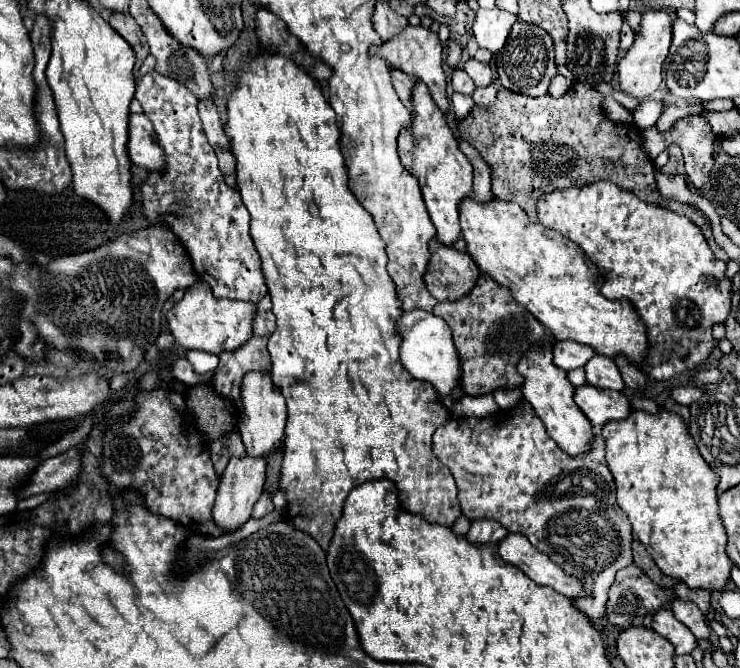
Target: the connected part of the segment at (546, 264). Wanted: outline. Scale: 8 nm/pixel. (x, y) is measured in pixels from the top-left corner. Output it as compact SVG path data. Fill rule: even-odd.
M465 198L459 206L459 214L461 214L461 234L463 240L467 242L467 252L475 260L475 264L481 270L485 270L495 282L507 286L513 298L523 308L527 308L549 330L549 334L553 334L555 340L573 340L579 344L587 344L597 354L609 358L629 356L629 360L633 360L633 364L637 364L639 368L645 364L649 354L649 342L637 310L629 300L607 300L605 296L601 296L599 288L605 284L605 276L601 276L597 264L593 264L581 252L581 248L577 248L577 244L545 228L539 222L529 222L527 214L521 210L517 202L493 200L489 204L479 204L473 202L471 198Z

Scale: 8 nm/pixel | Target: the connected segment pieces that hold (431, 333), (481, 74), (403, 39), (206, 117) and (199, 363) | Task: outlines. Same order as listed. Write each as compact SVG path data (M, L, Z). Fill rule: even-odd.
M411 310L405 312L399 320L399 334L403 336L401 344L401 362L409 374L421 380L429 380L435 390L443 396L443 404L453 410L453 390L461 382L461 368L459 368L459 356L453 344L451 328L441 320L439 316L433 316L425 310Z
M469 58L463 64L463 70L471 76L471 80L475 82L475 86L485 88L489 84L493 84L493 74L491 74L491 66L487 62L477 62L475 58Z
M407 26L403 32L399 32L395 38L391 38L389 42L383 42L381 48L371 50L371 56L381 56L385 58L385 62L389 64L389 68L397 68L409 76L413 76L419 82L425 82L425 86L429 88L435 104L439 106L441 112L449 112L449 98L447 98L447 78L443 72L443 60L441 60L441 44L435 32L431 32L429 28L423 26Z
M201 100L199 102L199 116L203 120L203 128L205 128L205 134L209 138L209 144L213 148L219 146L219 148L229 150L229 136L225 136L223 122L221 122L219 112L217 112L217 108L211 100Z
M187 350L185 352L185 358L191 362L191 366L193 366L193 370L197 372L197 374L207 374L207 372L211 372L213 368L217 368L217 364L219 364L219 358L215 356L215 354L209 354L209 352L201 352L201 350Z

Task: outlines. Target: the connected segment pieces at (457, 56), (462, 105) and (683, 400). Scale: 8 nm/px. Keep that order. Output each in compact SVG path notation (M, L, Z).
M449 40L449 48L447 48L447 66L451 68L451 70L455 70L457 68L457 64L461 62L461 54L463 54L463 48L459 46L459 42L457 40Z
M453 92L453 94L451 94L451 104L453 104L455 116L457 116L459 120L465 118L465 116L471 112L471 108L475 106L473 100L471 100L471 96L465 96L465 94L459 94L459 92Z
M675 388L675 390L671 392L671 398L673 398L673 402L677 402L677 404L691 404L691 402L695 402L701 394L703 394L703 392L701 392L699 388Z

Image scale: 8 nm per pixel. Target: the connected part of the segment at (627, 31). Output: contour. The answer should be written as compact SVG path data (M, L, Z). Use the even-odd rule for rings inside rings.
M623 22L623 30L621 30L621 46L619 46L621 54L633 44L633 40L635 40L635 32L633 32L633 28L631 28L627 22Z

